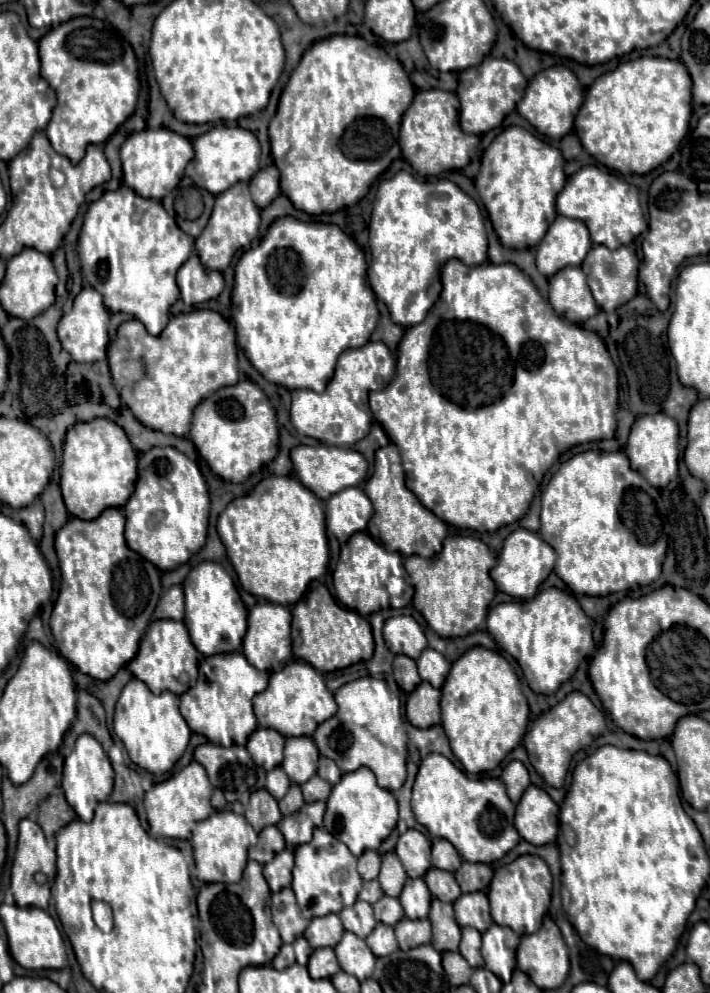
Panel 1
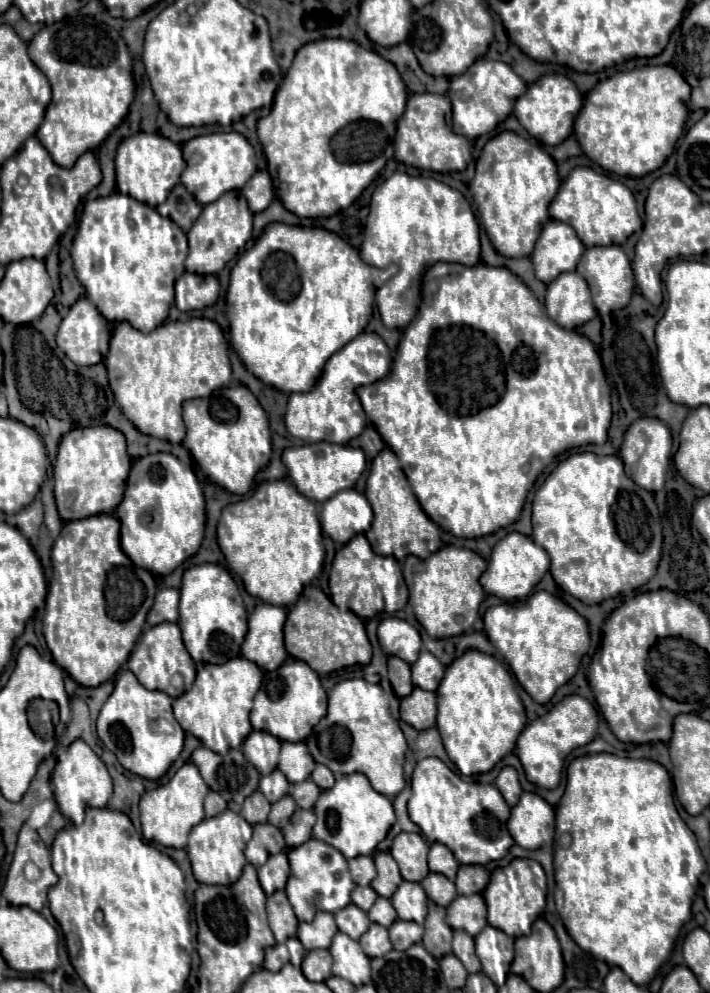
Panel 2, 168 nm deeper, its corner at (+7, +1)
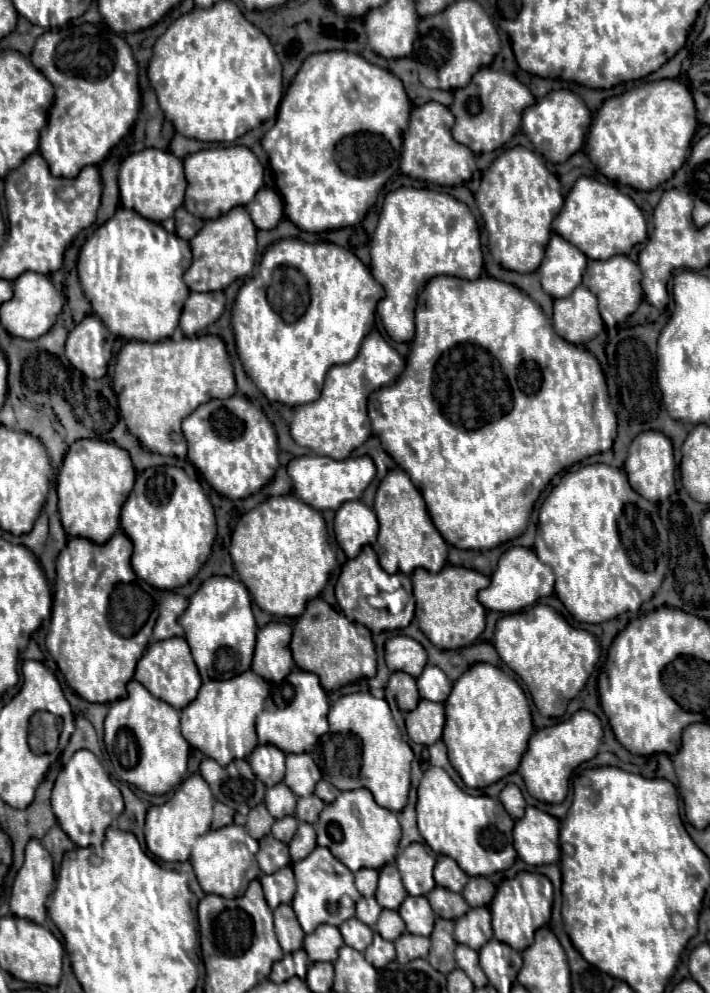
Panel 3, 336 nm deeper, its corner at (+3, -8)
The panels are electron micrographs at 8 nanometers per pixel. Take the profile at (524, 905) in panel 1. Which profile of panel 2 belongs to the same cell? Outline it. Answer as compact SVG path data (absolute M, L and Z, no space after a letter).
M514 859L504 868L492 872L490 884L482 892L488 906L488 924L508 936L528 936L532 922L540 917L546 906L547 877L542 866L531 859Z

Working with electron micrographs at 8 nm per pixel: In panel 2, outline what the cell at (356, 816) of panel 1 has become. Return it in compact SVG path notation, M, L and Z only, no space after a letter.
M360 772L340 776L330 790L320 794L314 812L314 838L338 848L346 858L354 858L358 854L374 854L378 842L386 838L390 826L396 822L392 800L376 792Z

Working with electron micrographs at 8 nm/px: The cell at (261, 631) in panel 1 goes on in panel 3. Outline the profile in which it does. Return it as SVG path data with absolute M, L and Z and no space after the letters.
M268 623L258 631L252 671L270 683L282 681L294 667L290 653L292 629L284 623Z

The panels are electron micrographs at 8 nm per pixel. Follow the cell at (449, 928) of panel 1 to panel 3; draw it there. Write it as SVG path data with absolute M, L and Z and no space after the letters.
M436 919L434 931L430 935L432 947L430 947L428 961L430 961L430 965L434 965L434 969L438 969L444 975L448 975L450 971L456 969L456 963L454 963L456 941L452 937L452 931L454 931L454 921Z

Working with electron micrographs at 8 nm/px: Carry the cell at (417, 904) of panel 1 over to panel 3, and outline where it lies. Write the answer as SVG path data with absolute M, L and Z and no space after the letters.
M408 895L406 901L400 905L400 917L406 923L406 929L414 935L424 935L428 937L434 929L434 911L430 909L430 903L426 897L412 897Z

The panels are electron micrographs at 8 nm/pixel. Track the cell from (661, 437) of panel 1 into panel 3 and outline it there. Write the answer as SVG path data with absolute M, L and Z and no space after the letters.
M660 431L640 433L632 441L632 445L628 449L624 471L628 475L630 487L634 491L638 491L642 497L646 497L652 503L666 501L670 497L670 493L674 491L674 473L676 473L676 461L674 461L674 453L672 453L672 441L664 433L660 433Z

